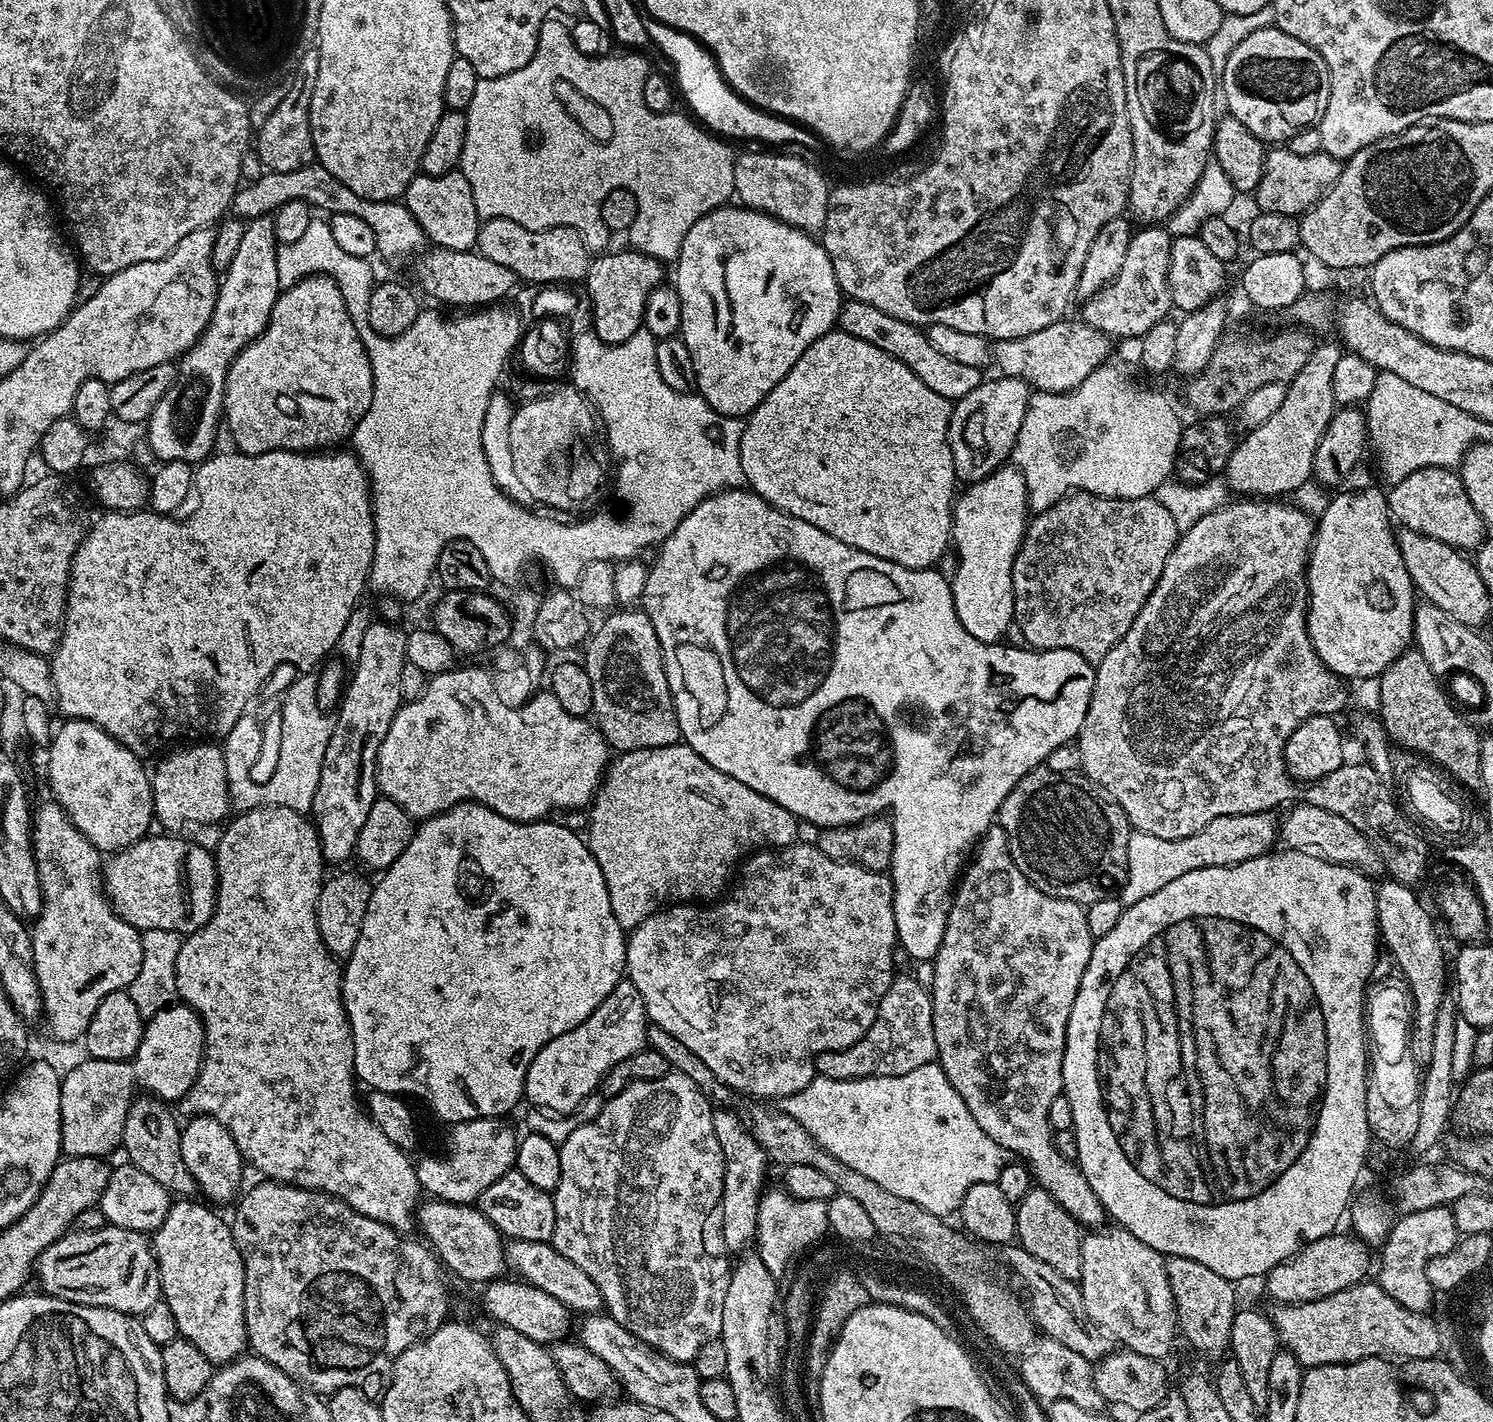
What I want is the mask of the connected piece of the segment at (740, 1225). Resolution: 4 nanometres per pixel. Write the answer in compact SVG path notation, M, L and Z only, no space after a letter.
M716 1110L713 1111L712 1121L714 1122L714 1135L718 1137L718 1146L722 1146L722 1158L724 1159L722 1198L718 1209L718 1236L724 1239L729 1253L743 1254L753 1247L756 1239L758 1206L761 1196L766 1191L764 1179L768 1176L770 1161L762 1150L762 1146L758 1146L758 1142L750 1134L748 1125L737 1113L735 1116L732 1112Z

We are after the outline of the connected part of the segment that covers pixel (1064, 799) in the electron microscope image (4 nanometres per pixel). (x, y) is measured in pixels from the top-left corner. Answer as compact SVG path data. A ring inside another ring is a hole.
M1046 766L1026 774L1006 794L998 813L998 827L1008 839L1012 861L1038 890L1081 906L1119 893L1128 877L1128 837L1126 814L1087 776L1075 772L1058 774Z

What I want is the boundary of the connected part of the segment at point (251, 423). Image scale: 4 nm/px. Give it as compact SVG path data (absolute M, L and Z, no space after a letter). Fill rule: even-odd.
M306 275L281 291L264 333L250 341L232 359L224 383L223 419L232 431L237 449L246 454L263 452L312 452L328 450L351 437L358 422L370 410L372 367L355 324L347 313L342 293L330 275Z

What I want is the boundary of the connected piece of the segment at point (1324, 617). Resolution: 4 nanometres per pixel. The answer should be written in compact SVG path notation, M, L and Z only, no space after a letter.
M1356 488L1353 492L1344 491L1337 491L1329 499L1326 510L1319 516L1318 523L1314 528L1312 546L1308 553L1308 571L1306 573L1308 577L1308 637L1318 654L1318 658L1322 658L1324 665L1335 676L1347 678L1352 682L1359 682L1371 676L1379 677L1402 653L1409 651L1410 645L1414 640L1412 623L1416 613L1418 593L1412 585L1410 574L1407 573L1402 554L1399 553L1399 548L1396 545L1396 533L1388 511L1387 495L1383 491L1379 492L1376 488Z

